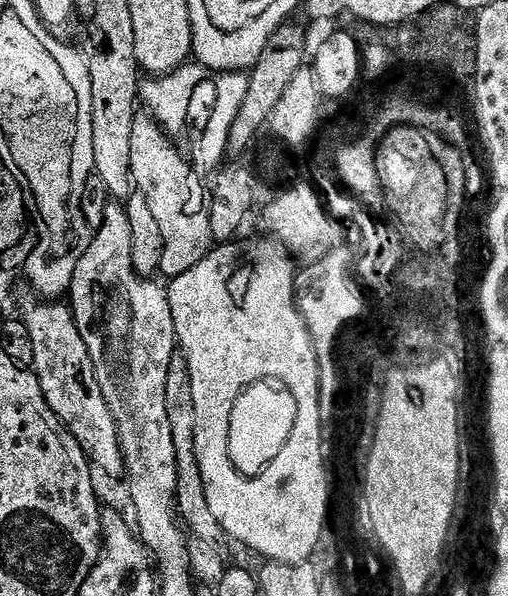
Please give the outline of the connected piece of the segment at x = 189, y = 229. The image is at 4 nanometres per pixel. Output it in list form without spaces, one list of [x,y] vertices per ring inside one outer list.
[[[148,112],[137,113],[134,132],[130,132],[130,168],[139,197],[146,200],[158,228],[162,232],[162,264],[159,273],[171,280],[190,272],[213,249],[210,228],[209,199],[204,198],[204,186],[192,171],[180,147],[161,129]]]

